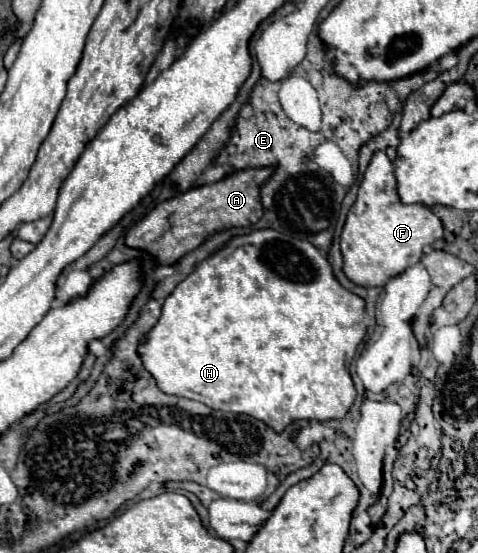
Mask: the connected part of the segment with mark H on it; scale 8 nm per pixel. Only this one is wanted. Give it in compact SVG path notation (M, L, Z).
M265 228L265 230L255 230L245 236L233 238L229 244L225 244L217 254L209 256L205 262L201 262L165 300L163 312L159 322L153 326L149 332L149 338L145 344L141 344L141 360L145 362L145 368L153 374L157 380L157 386L165 390L167 394L177 394L181 398L197 400L213 410L223 410L223 412L235 412L235 414L249 414L261 422L265 422L269 428L275 432L283 432L291 422L295 420L341 420L349 412L353 400L355 400L355 384L349 374L349 364L357 352L357 346L361 344L367 326L363 322L365 316L365 300L359 298L357 294L349 292L343 288L335 274L333 268L323 252L319 252L311 242L307 240L297 240L283 236L279 238L277 230Z

